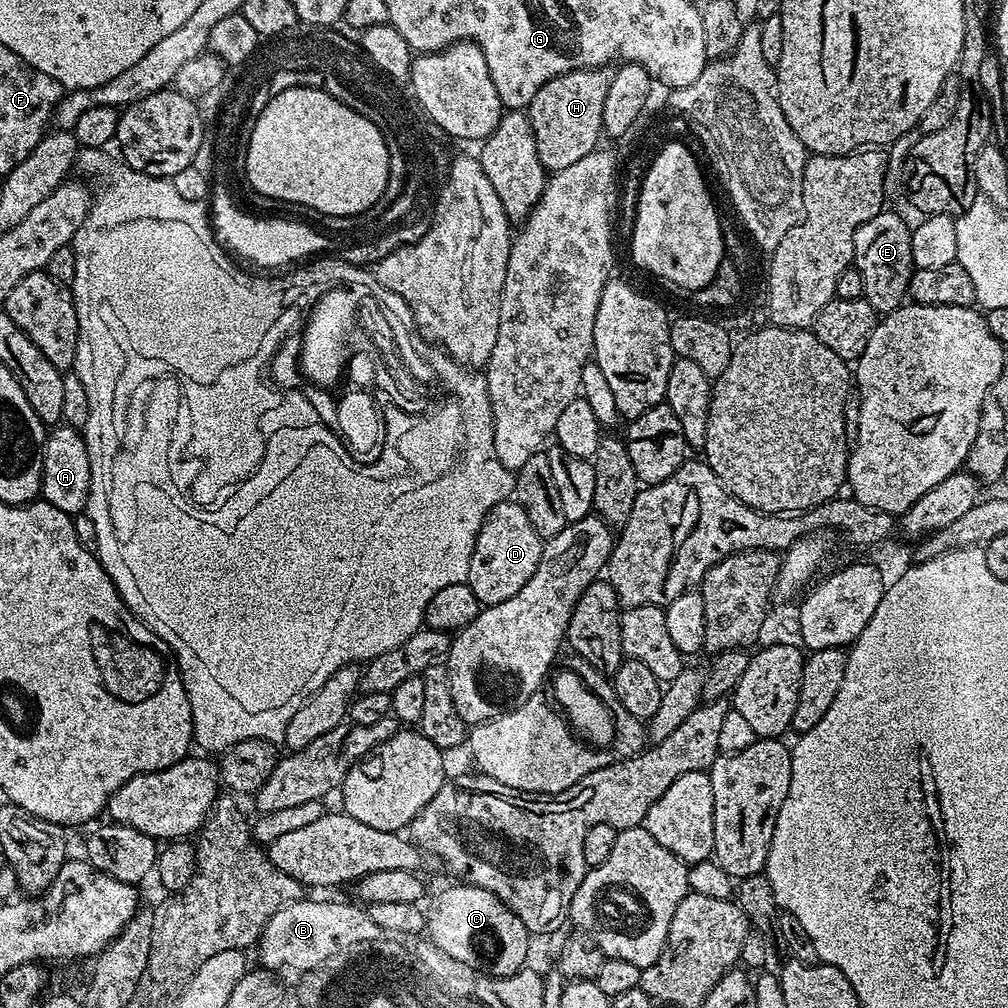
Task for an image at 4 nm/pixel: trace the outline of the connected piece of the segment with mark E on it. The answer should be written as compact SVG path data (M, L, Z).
M882 210L858 228L855 234L854 266L863 278L865 300L878 314L896 311L907 299L910 278L915 271L911 225L894 212Z

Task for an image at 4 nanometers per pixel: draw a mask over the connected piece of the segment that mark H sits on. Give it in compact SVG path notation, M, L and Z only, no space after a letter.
M607 67L579 68L550 78L550 82L543 84L538 94L534 94L534 98L528 103L526 115L532 127L536 153L549 173L566 170L566 166L574 166L574 162L586 158L586 154L597 151L599 144L596 143L602 140L602 105L606 102L611 81L612 72Z

